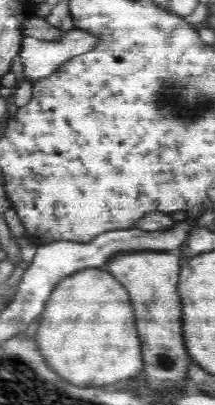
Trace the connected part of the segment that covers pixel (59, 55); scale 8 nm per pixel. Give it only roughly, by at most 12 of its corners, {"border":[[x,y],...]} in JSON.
{"border":[[77,28],[53,41],[23,37],[22,77],[32,83],[89,51],[94,35]]}

